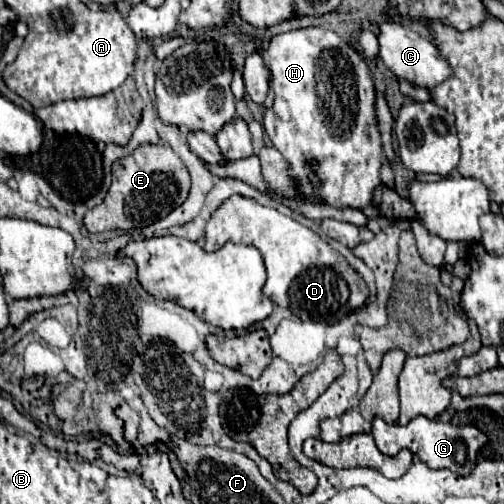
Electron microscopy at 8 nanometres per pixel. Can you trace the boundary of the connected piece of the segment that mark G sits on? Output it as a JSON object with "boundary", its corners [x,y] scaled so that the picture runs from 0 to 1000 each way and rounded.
{"boundary":[[[823,827],[812,843],[796,847],[796,843],[768,843],[760,831],[740,831],[740,867],[744,879],[752,887],[752,895],[760,903],[788,903],[796,891],[812,891],[815,899],[823,899],[847,927],[855,931],[891,931],[915,946],[927,946],[942,923],[946,923],[946,903],[950,891],[966,879],[962,859],[954,859],[946,847],[938,843],[923,843],[923,847],[903,847],[895,839],[875,839],[863,831],[847,831],[847,827]]]}

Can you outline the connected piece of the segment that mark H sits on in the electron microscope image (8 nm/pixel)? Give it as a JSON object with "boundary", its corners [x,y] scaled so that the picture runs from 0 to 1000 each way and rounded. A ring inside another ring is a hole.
{"boundary":[[[641,54],[585,58],[550,69],[538,77],[522,113],[542,149],[546,181],[546,204],[530,216],[522,248],[542,292],[554,296],[573,323],[573,347],[589,363],[589,379],[609,395],[637,395],[665,415],[736,411],[744,375],[760,367],[752,335],[764,312],[744,224],[744,157],[724,117],[681,73]]]}

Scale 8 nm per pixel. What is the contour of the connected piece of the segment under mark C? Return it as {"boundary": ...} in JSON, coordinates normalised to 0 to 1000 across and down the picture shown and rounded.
{"boundary":[[[784,42],[752,46],[748,73],[752,73],[752,93],[756,93],[752,113],[788,153],[800,153],[800,157],[815,161],[819,169],[847,177],[847,173],[871,169],[875,161],[883,161],[895,149],[895,133],[887,133],[883,117],[867,105],[863,89],[855,89],[847,77],[839,77],[835,69],[827,69],[800,46],[784,46]]]}

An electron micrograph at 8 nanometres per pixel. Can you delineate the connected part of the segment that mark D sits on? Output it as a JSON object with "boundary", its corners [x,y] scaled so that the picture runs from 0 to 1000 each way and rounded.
{"boundary":[[[462,387],[450,395],[419,427],[407,462],[411,498],[431,498],[454,478],[514,494],[530,530],[530,562],[522,581],[554,609],[577,613],[577,621],[601,637],[661,645],[728,601],[728,562],[669,498],[657,494],[643,462],[633,466],[550,415],[514,407],[506,395],[482,387]]]}

